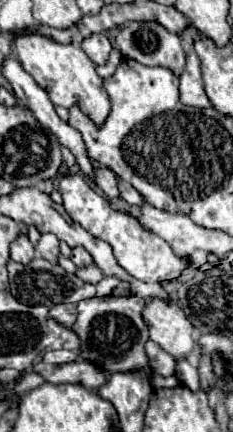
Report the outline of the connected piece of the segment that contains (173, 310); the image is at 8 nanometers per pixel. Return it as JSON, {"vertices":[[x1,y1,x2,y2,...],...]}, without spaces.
{"vertices":[[164,281,162,285,166,285,166,293,170,293,170,301,158,301,158,297,152,297,146,301,142,315,150,329,150,339,172,357,184,357,194,347,192,323,176,303,178,281]]}

